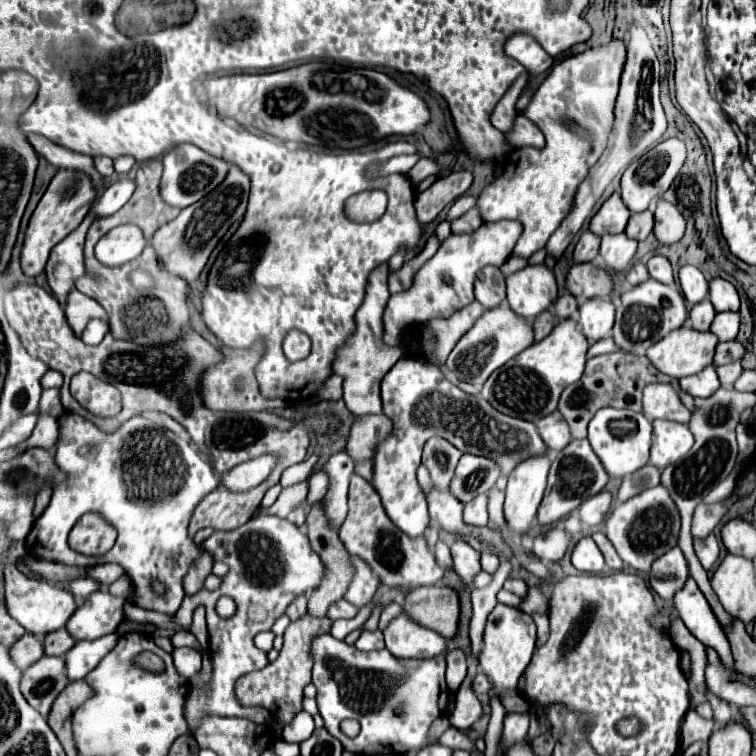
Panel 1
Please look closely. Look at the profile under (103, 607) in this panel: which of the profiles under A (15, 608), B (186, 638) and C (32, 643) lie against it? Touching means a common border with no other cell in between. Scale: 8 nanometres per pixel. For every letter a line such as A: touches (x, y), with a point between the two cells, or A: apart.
A: touches (71, 616)
B: apart
C: apart

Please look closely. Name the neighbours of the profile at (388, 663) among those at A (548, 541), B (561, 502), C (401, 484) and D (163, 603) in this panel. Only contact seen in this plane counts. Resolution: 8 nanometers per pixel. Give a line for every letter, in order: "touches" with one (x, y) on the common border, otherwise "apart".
A: apart
B: apart
C: apart
D: apart

